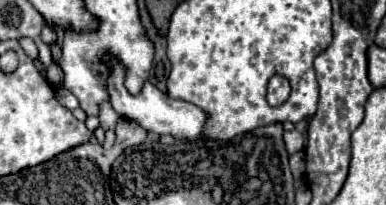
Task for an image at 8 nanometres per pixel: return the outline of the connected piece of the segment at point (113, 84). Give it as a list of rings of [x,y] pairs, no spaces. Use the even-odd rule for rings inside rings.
[[[108,58],[108,64],[112,66],[112,74],[108,78],[108,92],[110,92],[110,104],[112,108],[122,116],[122,118],[130,118],[136,120],[142,128],[146,128],[148,132],[156,132],[156,134],[168,134],[180,140],[204,140],[204,128],[208,122],[208,114],[204,110],[200,110],[198,106],[184,102],[184,100],[174,100],[168,94],[160,92],[156,86],[152,86],[150,82],[144,84],[142,92],[138,96],[130,94],[124,88],[124,66],[116,60],[116,58]]]

